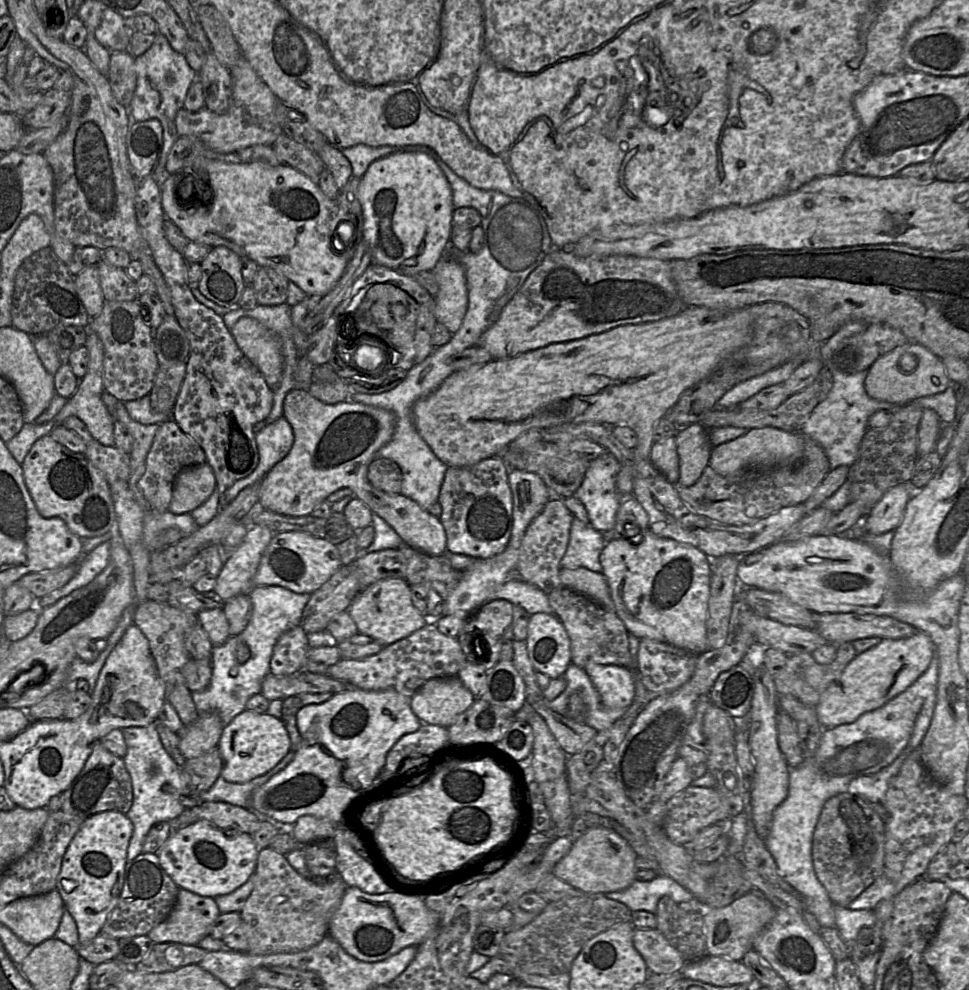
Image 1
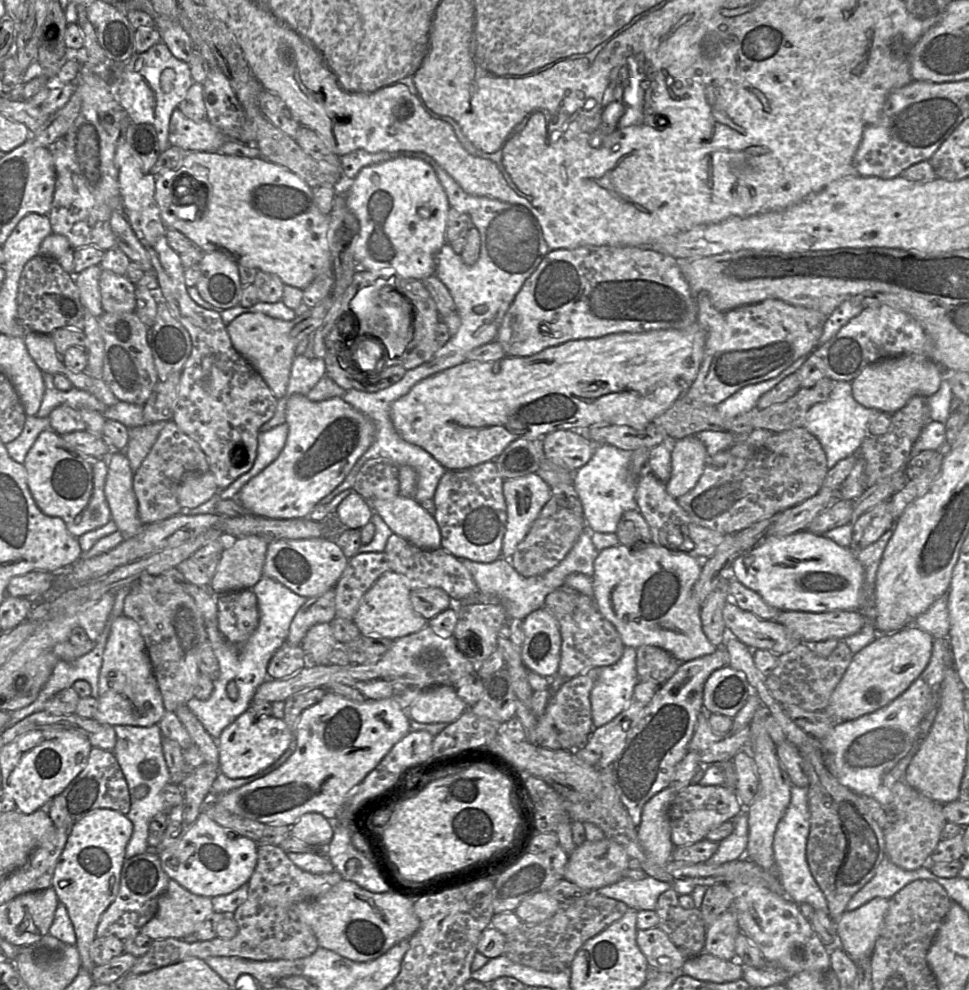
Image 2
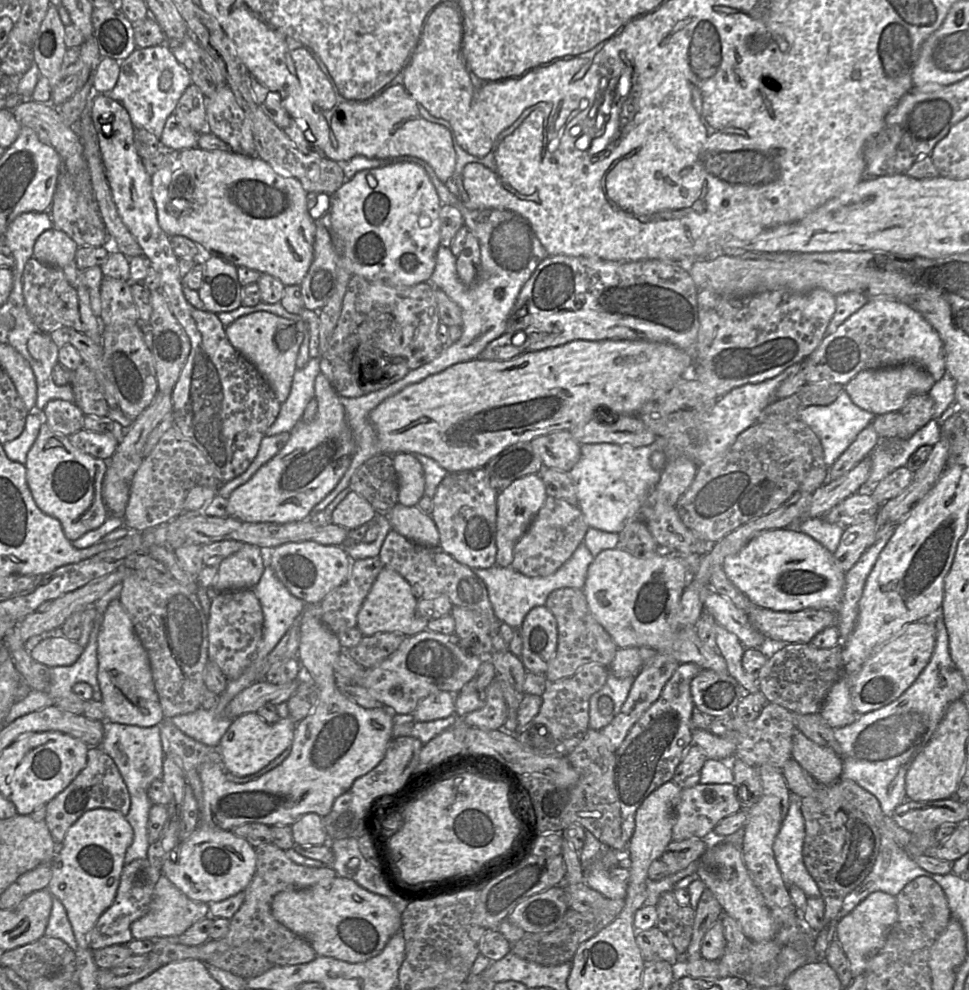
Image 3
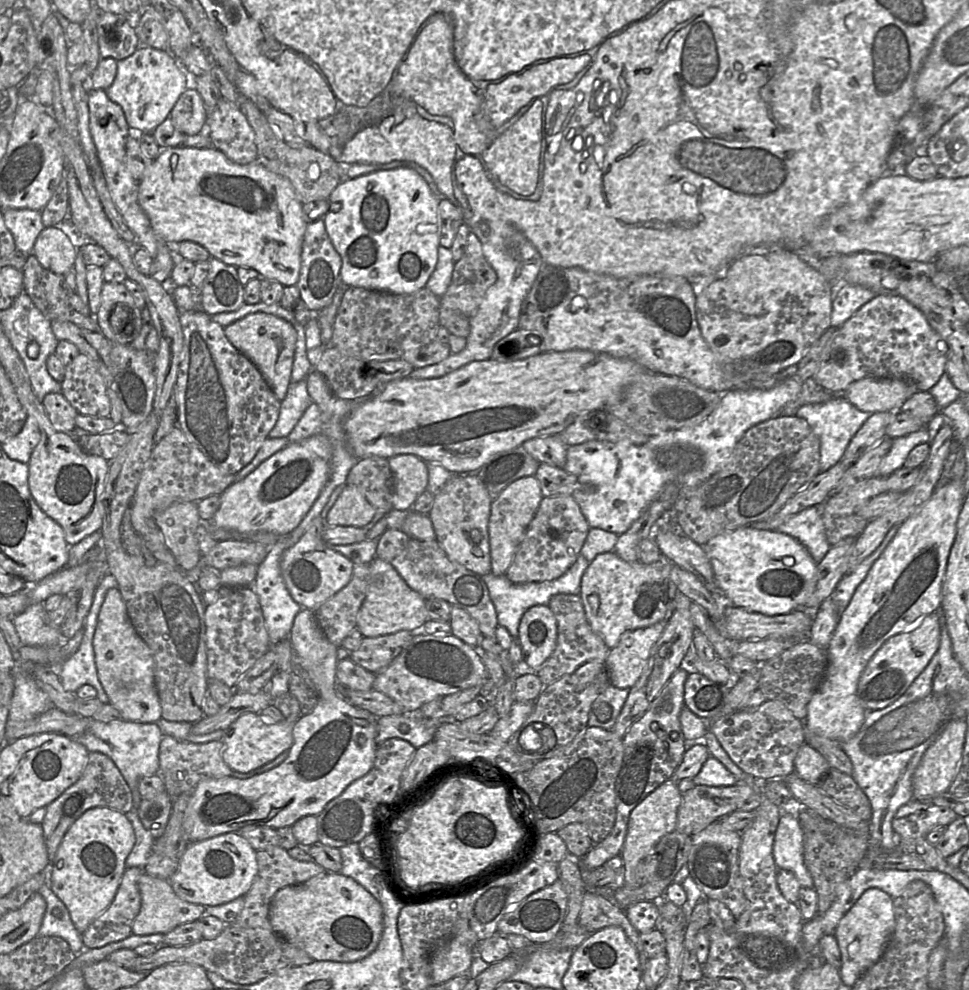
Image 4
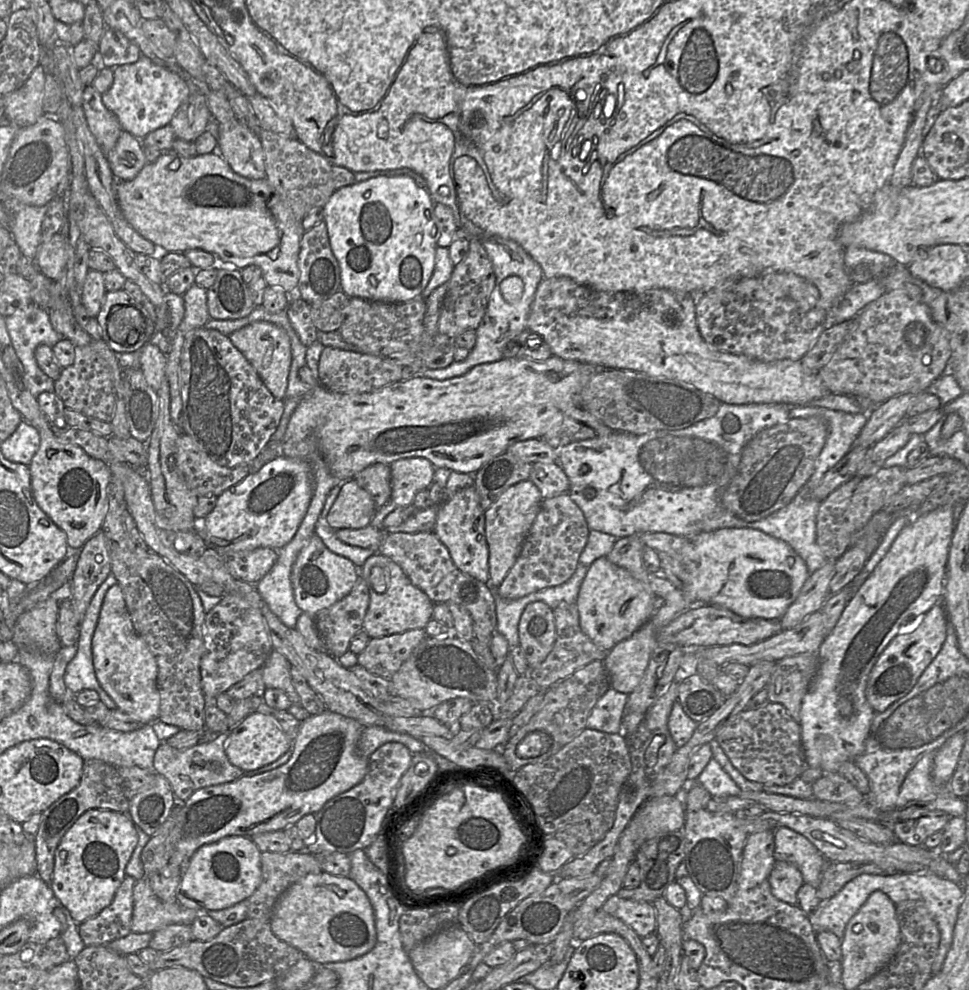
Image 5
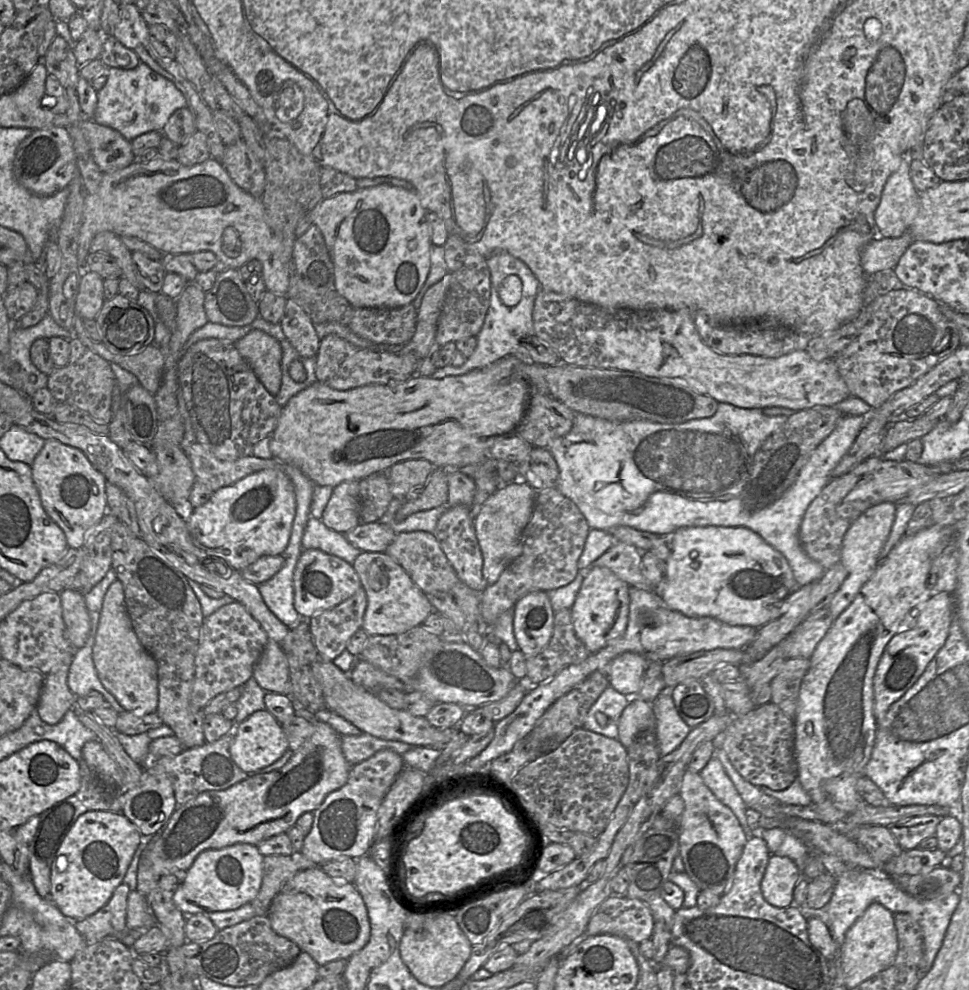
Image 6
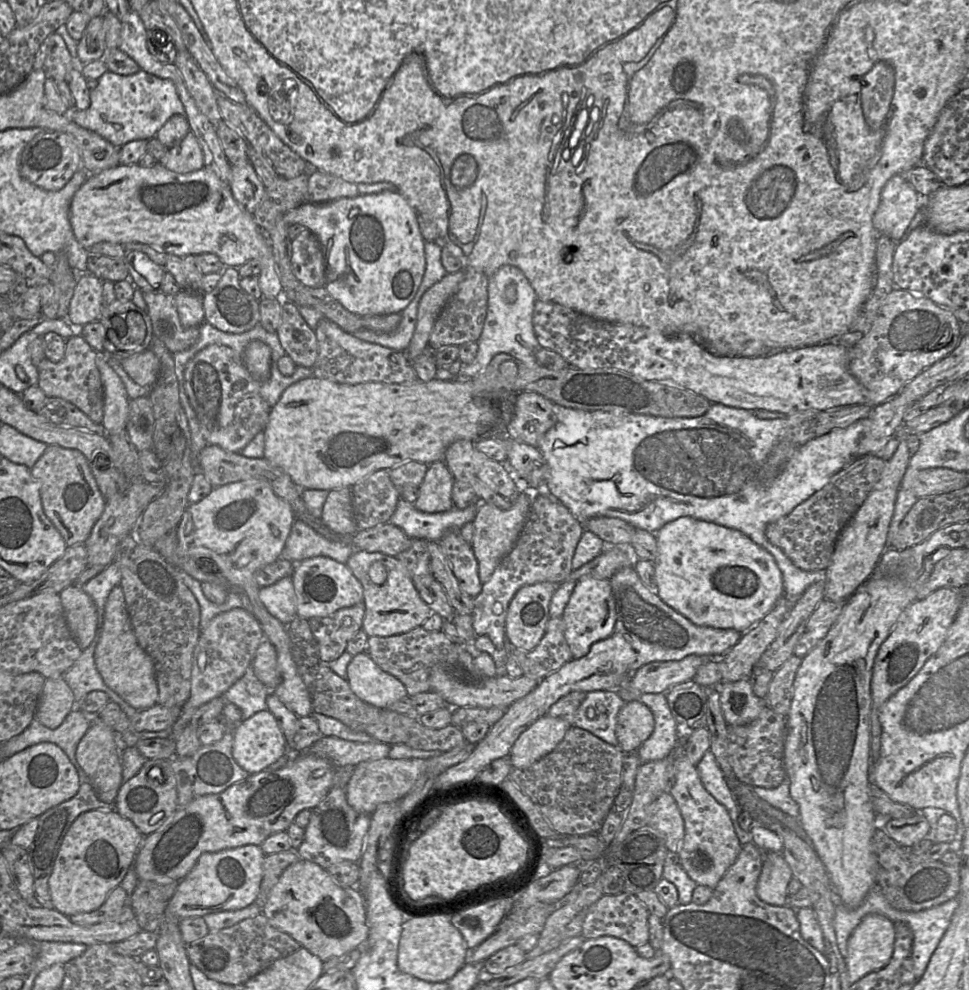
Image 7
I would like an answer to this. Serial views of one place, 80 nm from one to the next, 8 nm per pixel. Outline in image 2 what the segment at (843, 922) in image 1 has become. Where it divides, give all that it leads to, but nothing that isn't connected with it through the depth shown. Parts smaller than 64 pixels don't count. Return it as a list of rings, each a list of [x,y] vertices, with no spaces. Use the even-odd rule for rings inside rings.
[[[876,897],[852,911],[845,911],[836,921],[838,946],[840,946],[856,963],[871,956],[876,940],[889,907],[889,900]]]

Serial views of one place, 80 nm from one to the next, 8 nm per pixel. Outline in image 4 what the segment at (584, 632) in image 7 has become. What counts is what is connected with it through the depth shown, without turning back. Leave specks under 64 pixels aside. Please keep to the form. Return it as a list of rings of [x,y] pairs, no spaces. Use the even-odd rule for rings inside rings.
[[[614,551],[597,555],[583,574],[580,597],[586,618],[611,650],[622,636],[632,630],[646,628],[667,617],[677,588],[670,580],[673,563],[665,556],[651,564],[627,562]]]

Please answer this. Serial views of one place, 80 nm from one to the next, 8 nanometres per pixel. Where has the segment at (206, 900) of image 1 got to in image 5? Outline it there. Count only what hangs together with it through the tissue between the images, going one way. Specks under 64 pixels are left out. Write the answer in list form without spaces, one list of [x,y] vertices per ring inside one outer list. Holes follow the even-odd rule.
[[[147,878],[140,879],[133,887],[133,914],[130,928],[133,933],[153,933],[168,925],[190,925],[198,915],[207,915],[207,912],[184,908],[177,901],[165,903],[154,894]]]

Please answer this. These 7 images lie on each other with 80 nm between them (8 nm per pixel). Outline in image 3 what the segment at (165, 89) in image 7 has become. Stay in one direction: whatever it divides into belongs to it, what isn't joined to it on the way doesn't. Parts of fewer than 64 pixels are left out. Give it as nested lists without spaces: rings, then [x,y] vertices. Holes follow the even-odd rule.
[[[165,43],[136,48],[127,59],[119,63],[118,81],[108,95],[128,111],[135,129],[145,129],[159,139],[166,120],[175,111],[185,90],[192,84],[190,71],[177,61],[170,46]],[[167,70],[173,74],[173,81],[171,88],[164,92],[160,89],[159,83],[162,73]]]

